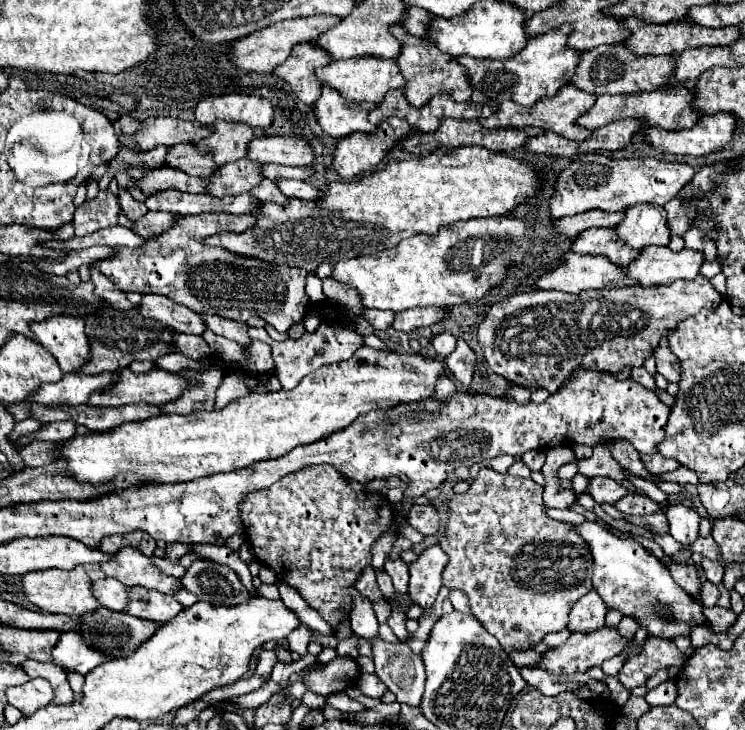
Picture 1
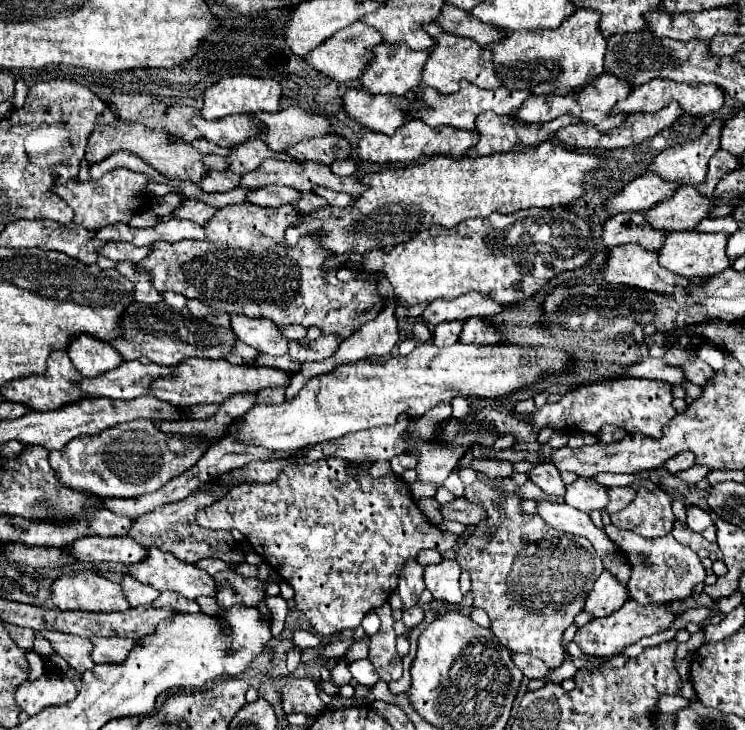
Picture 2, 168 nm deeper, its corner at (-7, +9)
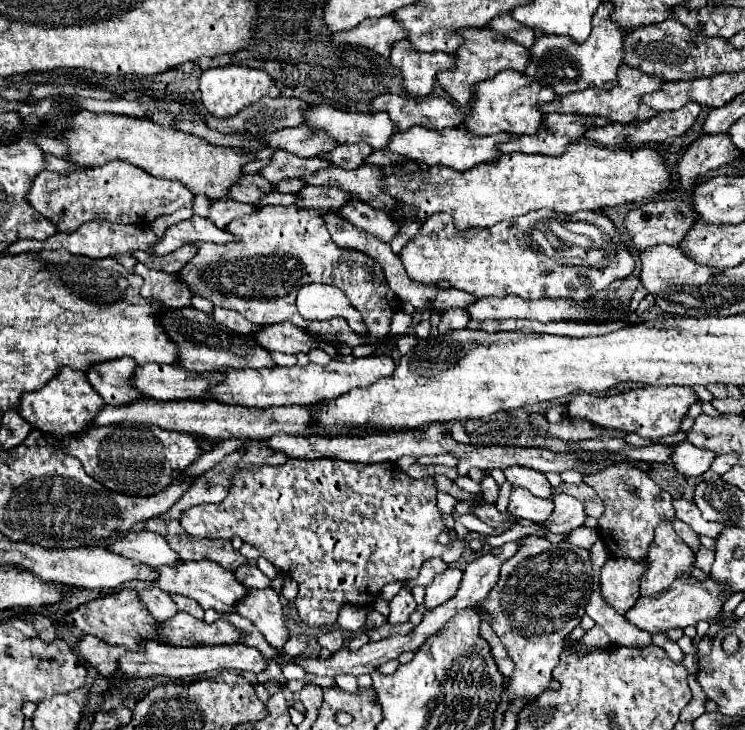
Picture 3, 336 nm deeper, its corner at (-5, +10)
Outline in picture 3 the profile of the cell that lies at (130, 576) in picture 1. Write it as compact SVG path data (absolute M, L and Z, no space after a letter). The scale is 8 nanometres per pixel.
M181 561L181 565L165 565L165 569L157 569L157 581L151 581L153 587L159 587L167 593L179 593L195 599L203 609L215 609L219 613L233 611L233 605L247 593L247 589L233 577L231 571L223 569L213 561Z

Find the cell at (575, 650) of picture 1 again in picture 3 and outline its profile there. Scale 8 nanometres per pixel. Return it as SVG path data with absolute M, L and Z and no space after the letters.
M681 577L681 579L673 581L673 585L669 589L665 589L653 597L639 597L637 603L625 613L625 619L631 625L635 625L651 635L657 635L657 633L665 633L671 627L685 629L687 625L695 625L701 619L705 619L705 621L713 619L721 611L723 603L727 599L729 597L725 597L721 585L715 583L711 577L707 581L699 581L695 577Z

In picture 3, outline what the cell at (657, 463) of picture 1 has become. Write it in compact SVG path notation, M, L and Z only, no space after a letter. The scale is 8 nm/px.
M683 441L681 445L675 447L675 453L671 455L671 459L673 459L675 469L677 469L681 475L699 477L699 475L703 475L703 473L711 467L715 455L709 453L709 451L705 451L705 449L695 447L695 445L689 443L689 441Z

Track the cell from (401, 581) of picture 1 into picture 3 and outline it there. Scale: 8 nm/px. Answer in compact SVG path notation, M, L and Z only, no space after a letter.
M403 587L403 589L391 599L389 607L391 607L389 623L395 625L395 623L405 623L405 621L409 621L409 615L415 611L417 603L415 603L415 599L413 599L413 593L411 593L407 587Z

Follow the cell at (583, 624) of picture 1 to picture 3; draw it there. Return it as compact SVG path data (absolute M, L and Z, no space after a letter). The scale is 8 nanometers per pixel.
M609 557L599 573L601 597L617 613L625 613L639 597L639 577L645 571L645 561Z

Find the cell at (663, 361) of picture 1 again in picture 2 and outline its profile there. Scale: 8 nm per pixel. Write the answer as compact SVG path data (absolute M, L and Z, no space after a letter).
M695 356L695 362L687 362L683 372L685 372L687 380L691 380L697 386L707 386L715 376L713 368L707 362L703 362L701 358L697 358L697 356Z

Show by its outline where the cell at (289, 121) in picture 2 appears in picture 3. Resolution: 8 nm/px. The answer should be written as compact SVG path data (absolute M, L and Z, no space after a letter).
M317 105L305 109L305 121L311 129L329 133L333 141L339 143L359 143L365 141L373 149L385 149L389 137L395 133L393 123L387 113L343 113L329 105Z

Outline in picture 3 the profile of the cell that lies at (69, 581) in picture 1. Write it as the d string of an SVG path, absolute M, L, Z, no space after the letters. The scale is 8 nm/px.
M121 589L117 593L109 593L109 595L101 595L99 599L91 599L83 605L79 605L77 609L69 611L63 615L63 621L75 625L77 629L81 629L83 633L91 633L97 635L99 639L107 641L109 645L125 645L129 651L139 651L139 641L147 641L147 639L157 639L157 621L147 613L147 609L139 603L137 593L131 589Z

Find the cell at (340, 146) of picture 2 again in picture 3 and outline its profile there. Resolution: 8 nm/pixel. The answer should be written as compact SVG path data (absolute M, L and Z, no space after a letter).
M361 141L361 143L353 143L353 145L337 145L333 151L321 153L321 157L325 157L325 161L331 161L331 165L335 165L335 167L355 169L355 167L363 165L365 157L371 153L373 153L373 149Z

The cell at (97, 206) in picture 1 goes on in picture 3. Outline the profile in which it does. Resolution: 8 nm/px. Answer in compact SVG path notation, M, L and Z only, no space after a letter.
M109 161L89 171L55 173L43 171L35 177L29 191L29 203L47 219L59 225L59 231L73 233L87 221L105 219L111 223L145 223L159 215L175 213L181 207L191 207L193 193L179 181L157 179L127 161Z

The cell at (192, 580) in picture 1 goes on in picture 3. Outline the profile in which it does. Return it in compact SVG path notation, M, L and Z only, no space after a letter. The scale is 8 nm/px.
M273 587L249 589L249 597L245 597L241 605L237 605L235 613L249 619L273 647L283 649L289 637L289 631L283 621L283 609L279 603L279 595Z

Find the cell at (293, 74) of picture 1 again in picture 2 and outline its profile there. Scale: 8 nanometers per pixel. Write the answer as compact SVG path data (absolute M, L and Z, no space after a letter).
M355 22L355 24L339 30L339 32L333 34L331 38L327 38L327 42L319 44L319 46L317 46L311 54L307 54L305 58L307 58L307 62L309 62L315 70L327 74L329 78L333 78L333 80L337 80L337 82L349 82L349 80L355 80L355 78L359 78L359 76L363 74L365 66L373 60L371 50L373 50L377 44L381 44L381 42L383 42L383 36L381 36L375 28L367 26L365 22Z

